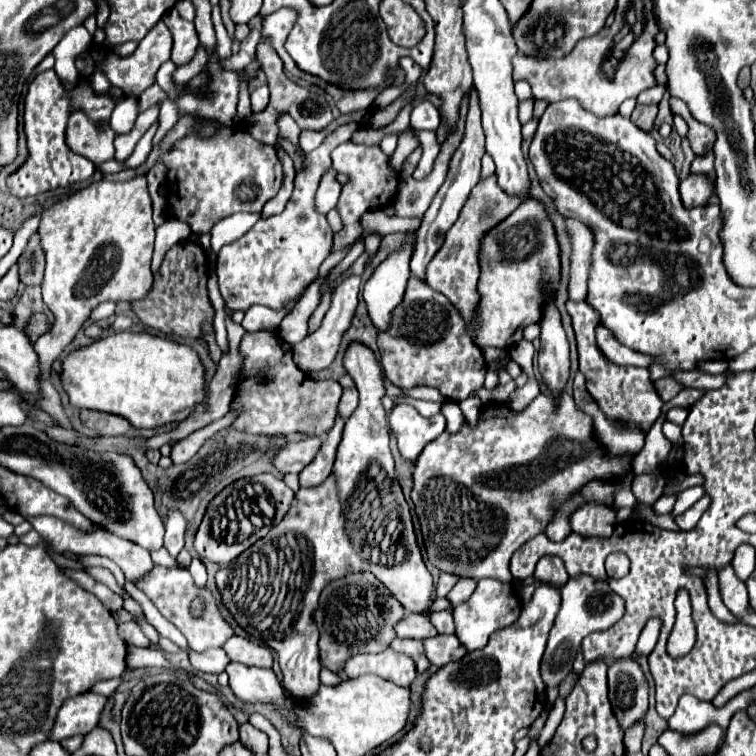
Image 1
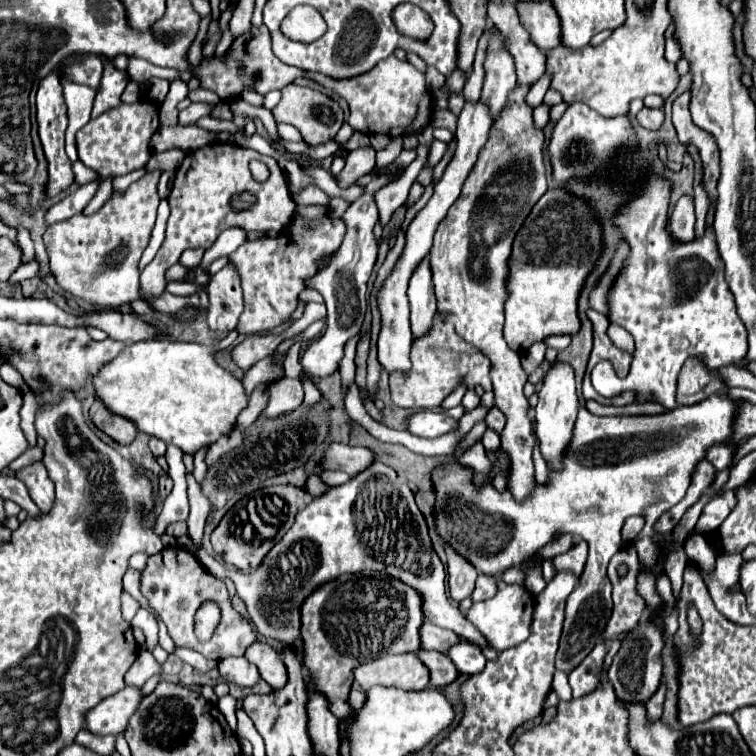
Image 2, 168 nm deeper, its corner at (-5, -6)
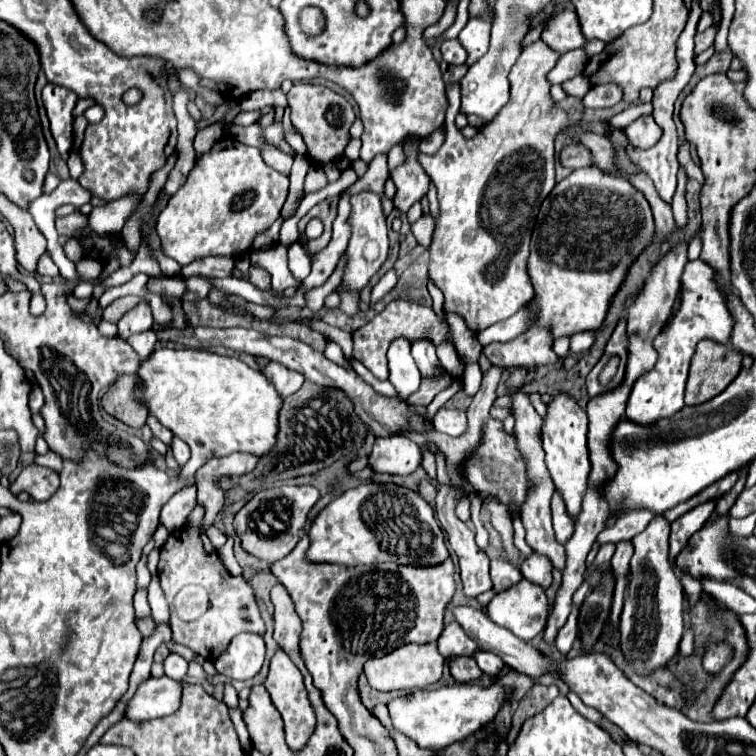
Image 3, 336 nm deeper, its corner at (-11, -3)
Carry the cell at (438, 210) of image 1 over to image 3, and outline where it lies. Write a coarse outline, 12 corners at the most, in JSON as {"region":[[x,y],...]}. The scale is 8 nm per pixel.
{"region":[[413,341],[411,353],[423,377],[439,373],[431,341]]}

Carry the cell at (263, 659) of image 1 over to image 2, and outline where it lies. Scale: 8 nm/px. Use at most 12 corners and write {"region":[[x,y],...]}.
{"region":[[265,642],[251,644],[245,658],[273,690],[287,684],[287,668]]}

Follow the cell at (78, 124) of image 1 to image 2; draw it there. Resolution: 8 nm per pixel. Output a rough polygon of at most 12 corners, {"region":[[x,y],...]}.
{"region":[[61,78],[67,108],[67,156],[77,161],[76,133],[89,122],[95,90]]}

